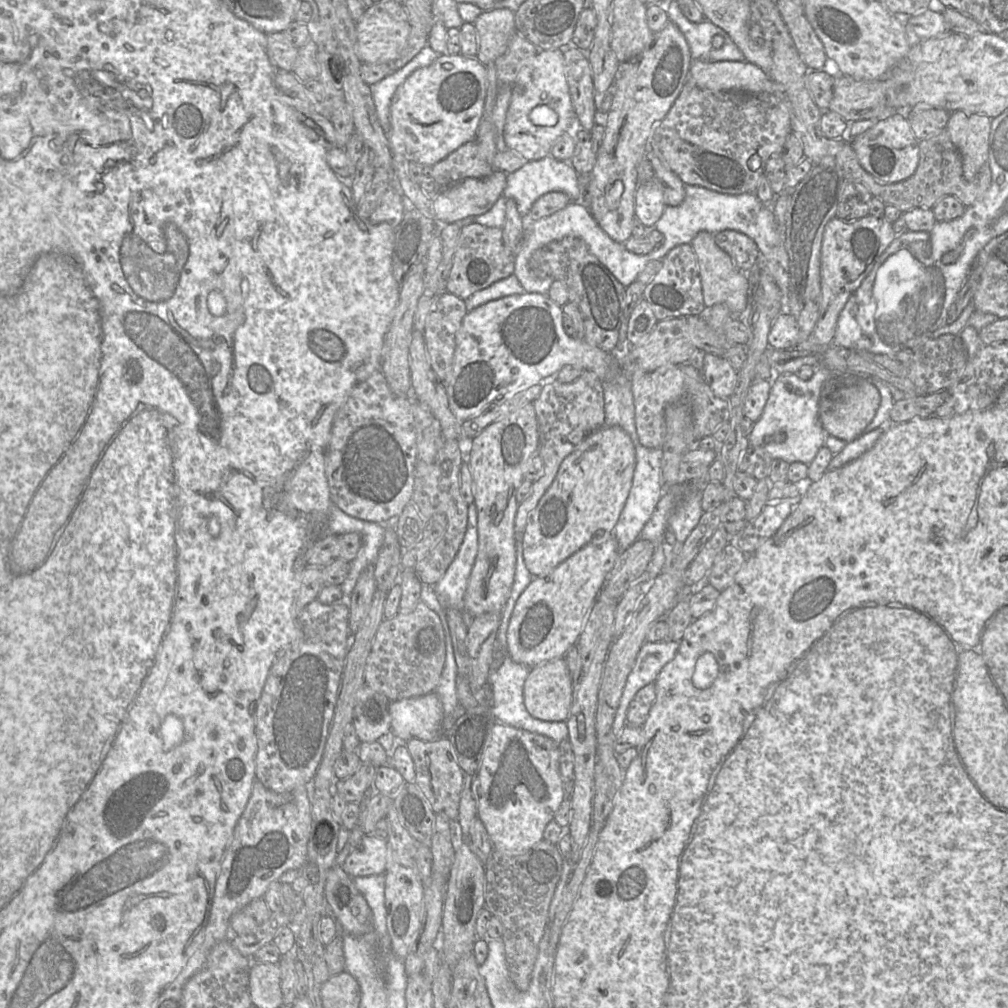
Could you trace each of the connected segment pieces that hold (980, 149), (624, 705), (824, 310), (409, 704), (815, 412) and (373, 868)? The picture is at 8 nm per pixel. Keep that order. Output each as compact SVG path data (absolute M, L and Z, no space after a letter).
M951 112L945 127L962 156L963 176L973 180L988 163L991 118L973 112Z
M665 640L645 642L627 678L626 685L614 718L613 734L619 736L627 725L627 710L635 694L644 686L655 683L663 667L675 656L679 642Z
M867 215L863 218L857 219L857 220L842 220L838 217L832 218L824 229L823 239L822 239L822 247L821 247L821 257L820 257L820 265L821 265L821 294L819 299L819 318L816 322L815 328L810 335L810 337L807 340L802 340L802 342L811 342L811 344L818 344L822 346L829 346L833 340L833 337L835 335L836 325L838 317L844 308L847 300L851 296L851 294L860 286L862 281L870 274L870 272L873 269L874 262L876 258L882 254L885 249L890 245L890 243L895 239L896 233L894 232L892 223L889 222L884 217L875 217L873 215Z
M435 692L391 701L389 714L391 731L398 741L405 743L411 738L430 741L442 733L444 710Z
M824 366L813 367L814 374L811 379L804 381L797 377L796 374L775 375L771 381L771 389L764 410L758 421L747 437L751 447L763 447L773 460L781 459L789 464L801 462L809 465L829 436L824 430L819 419L819 403L821 391L825 382L832 378L833 374Z
M364 834L345 858L342 867L351 877L385 873L388 846L386 839Z

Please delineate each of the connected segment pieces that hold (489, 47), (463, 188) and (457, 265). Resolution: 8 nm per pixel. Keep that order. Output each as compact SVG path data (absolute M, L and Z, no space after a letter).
M506 8L483 11L473 25L479 37L476 59L484 65L494 64L516 32L515 12Z
M495 170L483 178L467 178L441 192L432 203L433 218L440 224L454 223L487 212L502 195L507 173Z
M470 223L461 228L452 265L446 280L446 291L466 299L496 281L513 274L515 253L504 245L501 228Z

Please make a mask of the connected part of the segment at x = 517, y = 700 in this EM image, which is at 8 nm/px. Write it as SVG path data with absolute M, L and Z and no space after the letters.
M506 655L502 665L496 670L490 669L489 684L492 687L493 705L492 711L497 722L525 730L531 733L546 736L557 744L568 739L568 727L566 721L550 722L536 719L526 709L524 704L524 683L530 673L530 667L514 662Z

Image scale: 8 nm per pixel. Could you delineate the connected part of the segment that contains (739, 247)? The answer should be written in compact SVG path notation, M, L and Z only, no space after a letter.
M724 230L714 233L714 240L740 271L748 272L760 263L759 248L749 236L736 230Z

